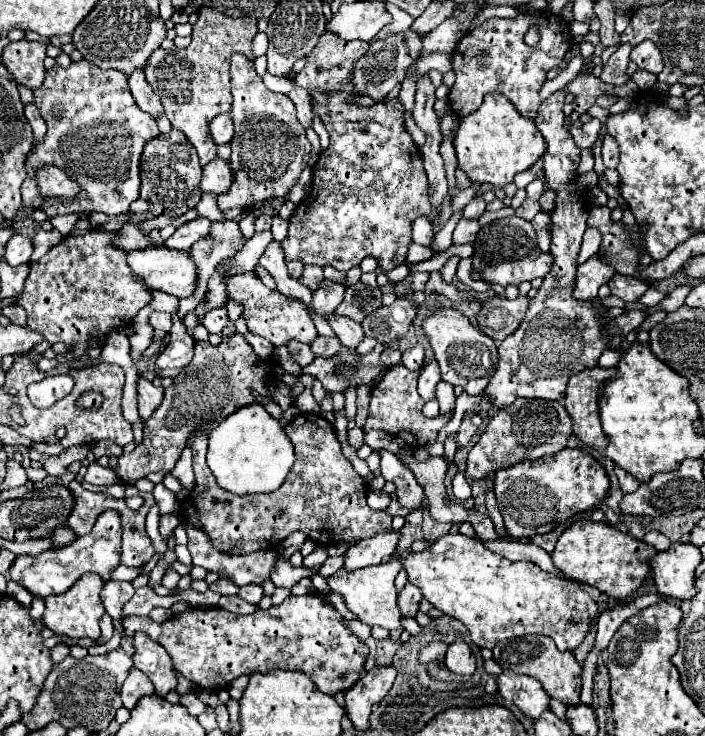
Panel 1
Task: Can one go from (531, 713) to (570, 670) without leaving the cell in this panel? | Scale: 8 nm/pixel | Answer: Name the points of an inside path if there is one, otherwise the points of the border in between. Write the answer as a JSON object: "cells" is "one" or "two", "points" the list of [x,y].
{"cells":"two","points":[[503,670],[512,670],[514,673],[529,675],[530,677],[537,679],[538,681],[540,681],[543,690],[551,697]]}

